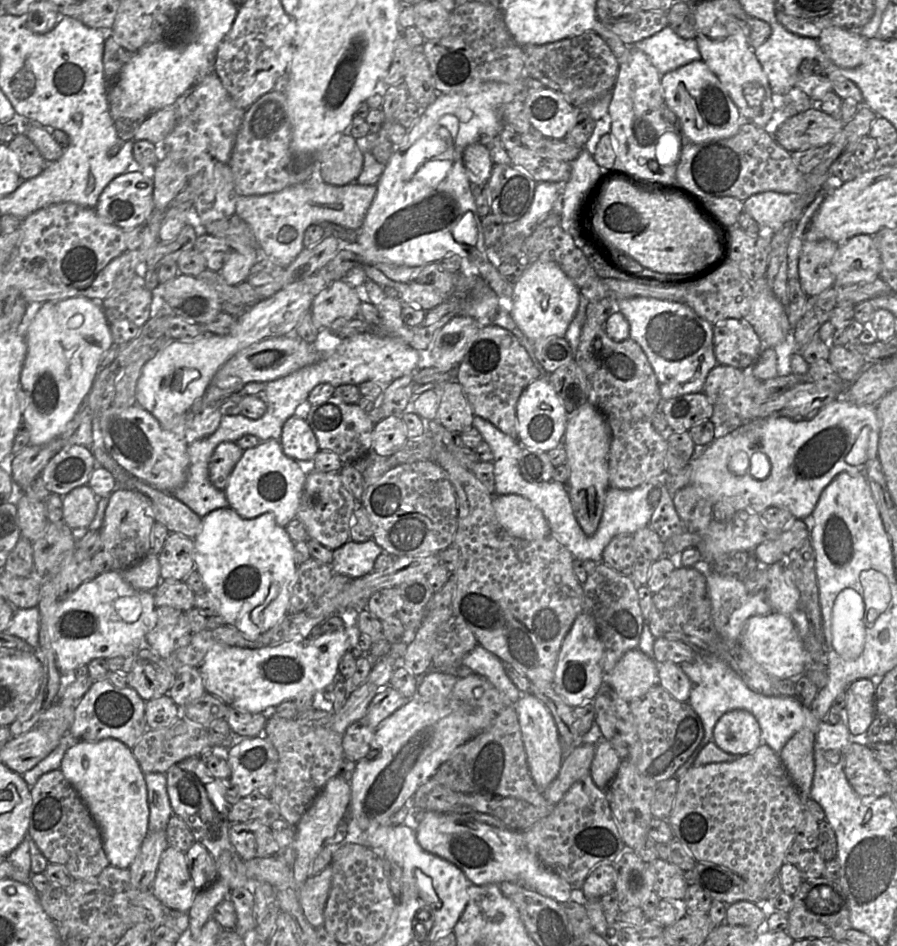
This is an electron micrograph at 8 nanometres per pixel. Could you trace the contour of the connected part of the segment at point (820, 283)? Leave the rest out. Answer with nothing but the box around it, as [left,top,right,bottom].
[799,239,839,297]

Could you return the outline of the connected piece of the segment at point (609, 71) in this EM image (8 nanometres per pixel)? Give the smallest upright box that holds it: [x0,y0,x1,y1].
[522,32,619,110]

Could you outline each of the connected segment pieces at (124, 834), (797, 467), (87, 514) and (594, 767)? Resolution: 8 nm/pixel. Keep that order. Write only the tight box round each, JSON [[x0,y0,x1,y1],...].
[[59,738,149,868],[691,398,880,519],[62,485,98,529],[590,738,621,789]]

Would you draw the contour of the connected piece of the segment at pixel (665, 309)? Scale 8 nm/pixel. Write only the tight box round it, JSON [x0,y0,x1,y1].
[616,297,718,400]

